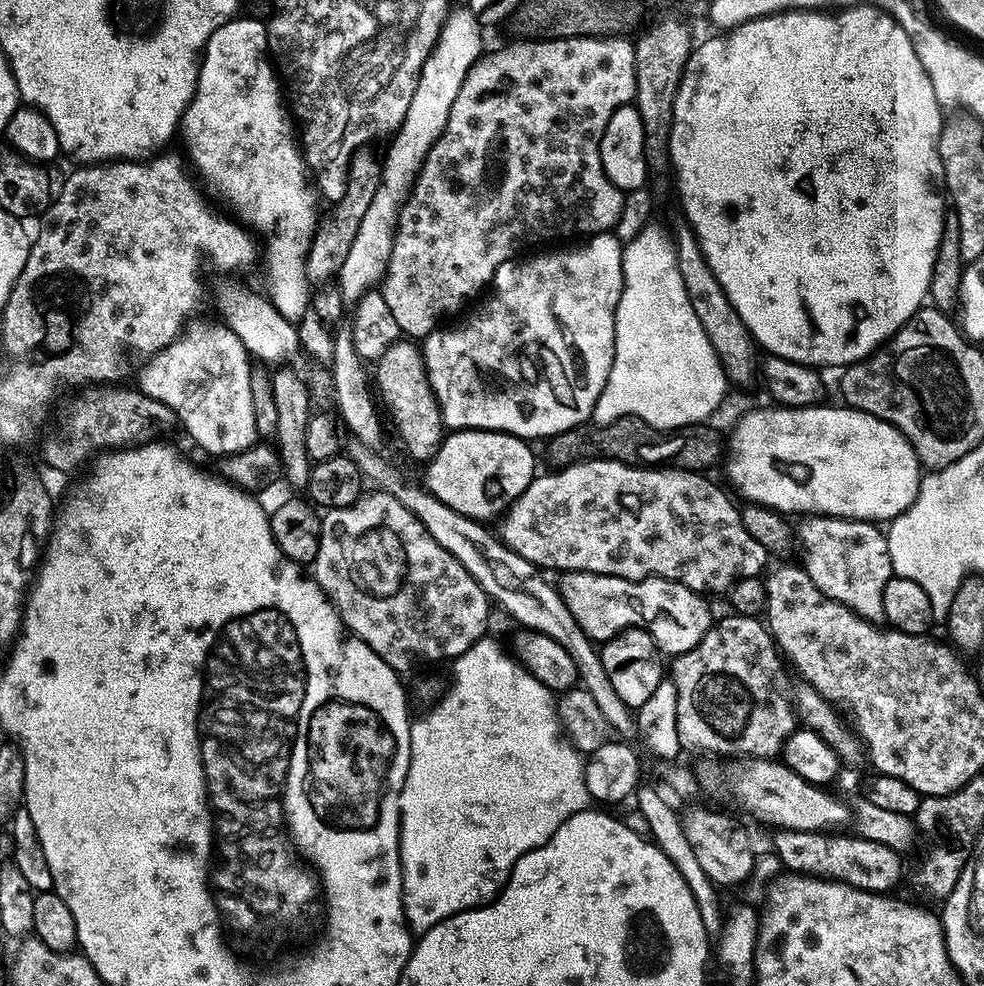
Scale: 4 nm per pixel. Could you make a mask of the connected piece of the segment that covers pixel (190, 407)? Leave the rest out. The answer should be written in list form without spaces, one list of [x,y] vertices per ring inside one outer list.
[[[189,319],[182,331],[157,352],[151,353],[140,372],[138,387],[150,398],[170,406],[188,436],[204,452],[223,458],[257,443],[250,376],[253,365],[246,346],[219,319]]]

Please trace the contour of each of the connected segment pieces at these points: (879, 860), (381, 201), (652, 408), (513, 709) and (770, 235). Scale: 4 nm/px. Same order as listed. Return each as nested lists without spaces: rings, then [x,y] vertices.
[[[781,831],[774,845],[774,851],[780,856],[783,867],[798,874],[813,874],[820,878],[841,880],[844,884],[853,884],[867,892],[891,893],[904,872],[901,853],[881,842],[852,840],[820,840],[820,832]]]
[[[466,6],[453,7],[444,20],[438,42],[422,66],[414,98],[410,98],[410,106],[406,109],[406,118],[402,118],[399,128],[391,137],[393,140],[388,153],[382,156],[381,184],[362,218],[354,242],[350,245],[350,254],[346,255],[339,270],[340,297],[346,302],[359,300],[365,292],[375,289],[383,281],[384,271],[388,269],[400,207],[408,198],[426,154],[434,146],[450,118],[450,106],[454,106],[454,98],[458,98],[458,90],[462,90],[466,74],[485,51],[484,36],[480,31],[480,20]]]
[[[646,226],[623,245],[622,298],[614,322],[614,362],[610,378],[592,411],[591,423],[613,424],[623,416],[637,416],[667,434],[687,424],[705,423],[730,391],[694,306],[686,294],[673,243],[663,232]]]
[[[491,638],[479,640],[470,650],[455,657],[452,668],[452,689],[450,687],[440,696],[435,706],[429,707],[421,720],[413,719],[408,729],[408,769],[406,782],[408,788],[402,786],[400,795],[404,797],[404,809],[400,811],[400,837],[404,840],[404,857],[400,859],[402,866],[402,902],[404,918],[413,933],[423,934],[438,922],[450,918],[459,912],[471,908],[479,908],[491,904],[499,896],[514,870],[518,858],[522,858],[530,850],[542,846],[574,814],[585,811],[589,807],[590,797],[586,790],[584,777],[585,761],[562,735],[558,708],[554,701],[554,693],[538,678],[534,678],[507,651],[504,652]]]
[[[862,2],[854,8],[845,8],[835,14],[829,14],[824,10],[810,12],[776,12],[772,16],[759,16],[757,20],[747,20],[737,28],[725,31],[723,34],[712,34],[709,40],[704,40],[693,47],[688,61],[684,67],[684,73],[678,86],[678,94],[674,98],[674,118],[672,119],[672,133],[668,143],[668,155],[671,167],[676,172],[676,184],[680,187],[680,200],[684,203],[683,219],[696,233],[696,241],[700,243],[702,254],[714,270],[714,278],[718,278],[718,286],[730,298],[730,306],[738,310],[738,318],[748,328],[748,333],[756,341],[765,353],[780,356],[783,360],[789,360],[795,364],[807,364],[817,370],[824,368],[843,369],[849,364],[857,364],[859,360],[865,360],[881,346],[887,345],[888,341],[896,335],[906,317],[910,317],[919,310],[929,299],[928,287],[934,270],[936,255],[940,249],[940,239],[944,237],[944,214],[946,211],[946,189],[944,186],[944,171],[942,170],[942,158],[940,157],[940,131],[946,121],[945,114],[940,113],[942,102],[934,94],[934,86],[922,70],[922,62],[918,62],[918,56],[914,54],[914,46],[900,23],[893,16],[887,16],[881,8],[873,8],[871,3]]]

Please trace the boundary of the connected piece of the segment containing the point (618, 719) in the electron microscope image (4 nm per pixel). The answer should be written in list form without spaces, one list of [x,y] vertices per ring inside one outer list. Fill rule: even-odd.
[[[357,447],[355,451],[351,453],[351,458],[359,466],[360,475],[371,483],[373,480],[376,483],[373,485],[379,491],[389,492],[394,498],[398,498],[398,502],[402,502],[402,506],[406,506],[406,510],[413,512],[422,522],[422,526],[426,526],[426,530],[434,540],[447,552],[454,554],[454,558],[458,558],[462,566],[466,566],[474,582],[478,582],[478,586],[482,586],[482,590],[488,595],[489,601],[499,605],[513,621],[517,620],[521,629],[541,632],[561,644],[566,654],[574,658],[579,683],[588,691],[590,698],[598,702],[598,710],[602,710],[602,718],[606,718],[609,729],[615,735],[617,732],[620,735],[617,737],[620,738],[633,735],[636,732],[633,709],[628,708],[626,702],[622,702],[622,698],[618,698],[618,693],[614,691],[614,686],[606,675],[606,669],[602,667],[602,658],[597,645],[589,640],[587,634],[571,616],[557,589],[551,583],[548,585],[542,577],[536,576],[540,575],[536,565],[526,562],[526,558],[522,558],[508,547],[497,533],[495,536],[494,533],[487,532],[484,529],[487,527],[481,521],[456,513],[423,487],[411,488],[399,470],[394,465],[387,464],[377,451],[361,447]]]

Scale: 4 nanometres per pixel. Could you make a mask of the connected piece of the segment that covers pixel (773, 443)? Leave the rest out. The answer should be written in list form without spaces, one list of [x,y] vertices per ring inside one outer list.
[[[771,406],[772,408],[756,408],[753,412],[748,412],[736,425],[732,428],[732,437],[727,437],[726,440],[726,455],[723,457],[722,465],[724,464],[724,472],[728,475],[728,480],[741,492],[742,495],[748,499],[747,503],[752,506],[759,506],[761,508],[770,508],[774,512],[779,512],[781,514],[789,514],[788,512],[804,512],[800,514],[811,514],[814,516],[839,516],[842,520],[866,520],[869,522],[891,522],[895,516],[900,512],[905,512],[914,502],[914,498],[918,494],[920,489],[920,482],[922,479],[922,465],[919,458],[916,457],[916,452],[912,449],[912,444],[907,438],[895,428],[890,422],[886,422],[882,418],[874,418],[874,414],[866,414],[865,412],[860,412],[856,408],[849,408],[847,406],[839,406],[840,408],[828,408],[829,406],[817,406],[814,408],[785,408],[783,406]]]

